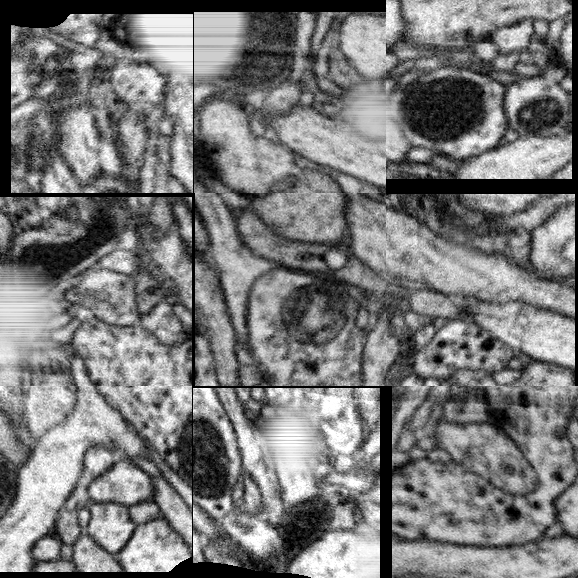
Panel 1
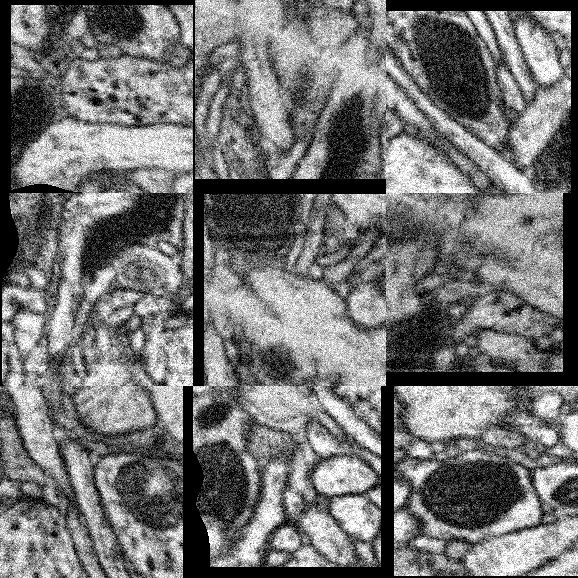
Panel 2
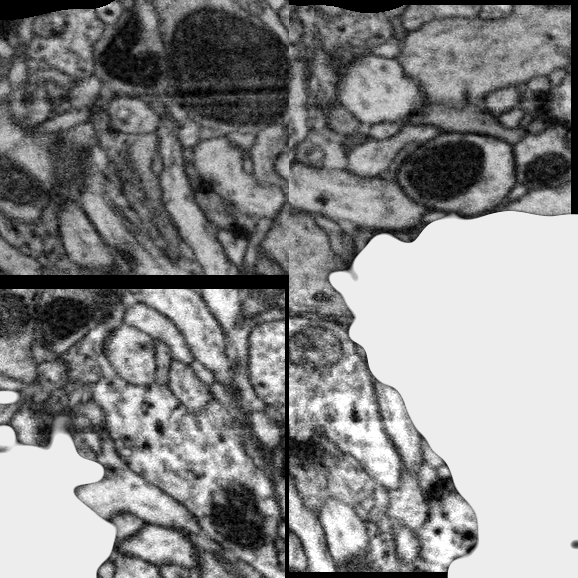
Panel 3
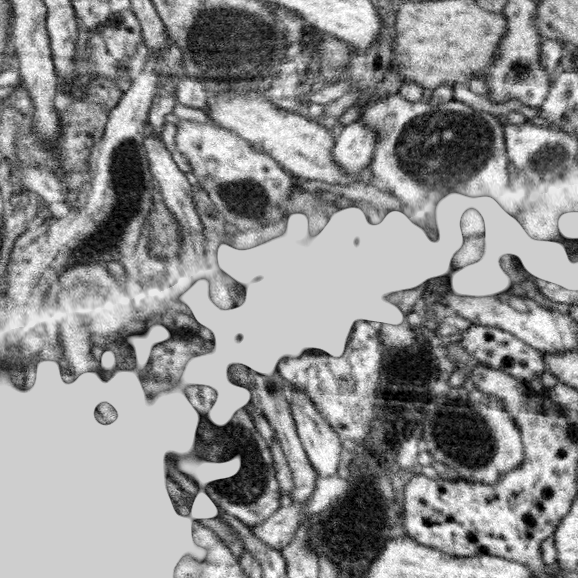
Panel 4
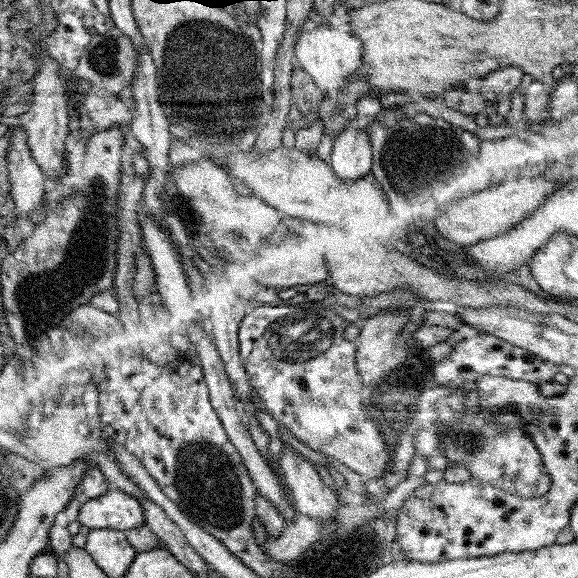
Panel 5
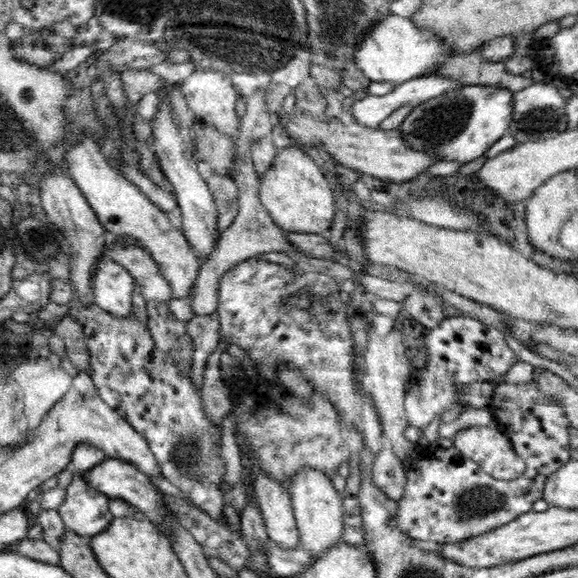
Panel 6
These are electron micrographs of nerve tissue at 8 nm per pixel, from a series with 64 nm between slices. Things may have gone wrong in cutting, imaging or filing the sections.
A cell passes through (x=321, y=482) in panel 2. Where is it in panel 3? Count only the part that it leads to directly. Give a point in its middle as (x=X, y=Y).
(x=165, y=546)

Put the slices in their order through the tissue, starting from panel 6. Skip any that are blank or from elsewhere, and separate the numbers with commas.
6, 3, 1, 5, 2, 4

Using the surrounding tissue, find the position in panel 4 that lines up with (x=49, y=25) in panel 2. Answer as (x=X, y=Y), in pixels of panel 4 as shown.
(x=388, y=431)

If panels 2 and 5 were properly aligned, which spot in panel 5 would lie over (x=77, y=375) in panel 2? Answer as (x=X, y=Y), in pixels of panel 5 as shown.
(x=33, y=415)

